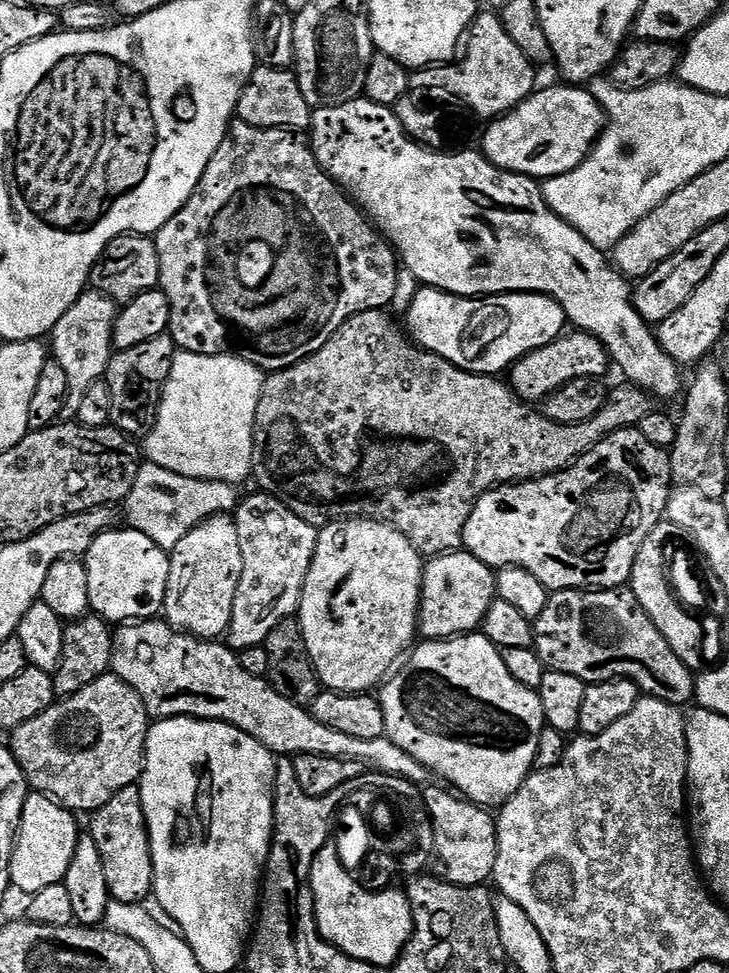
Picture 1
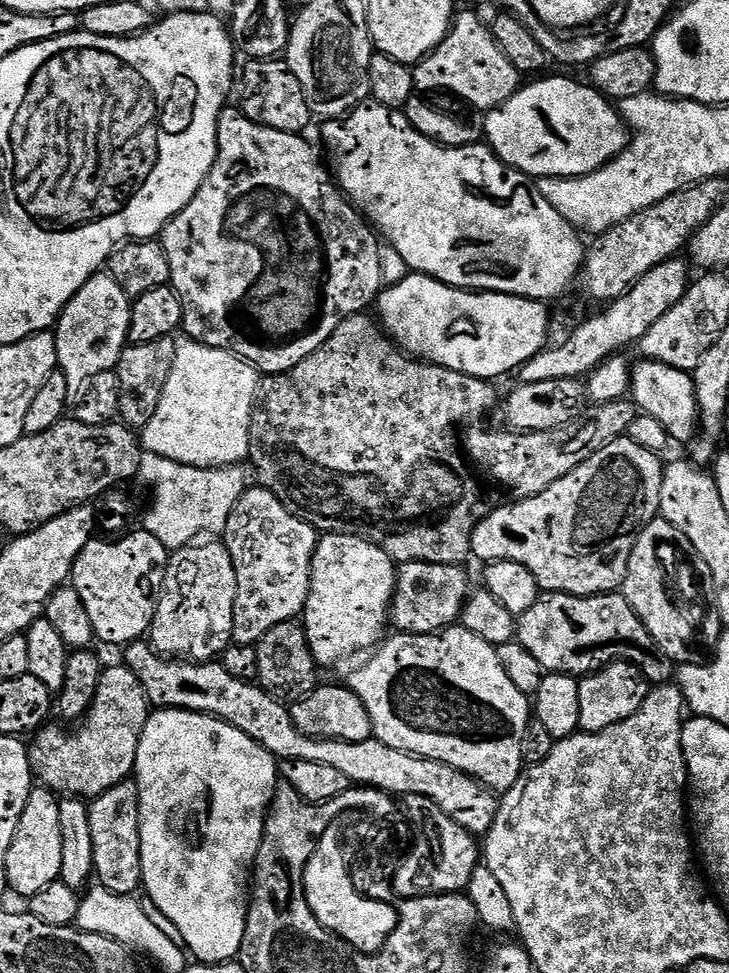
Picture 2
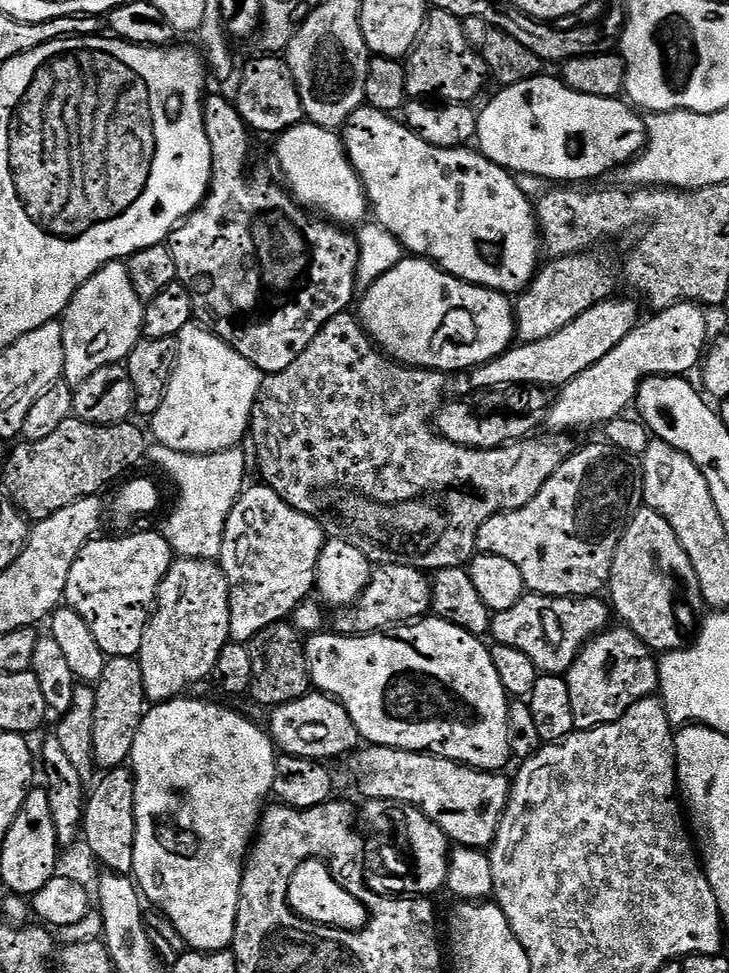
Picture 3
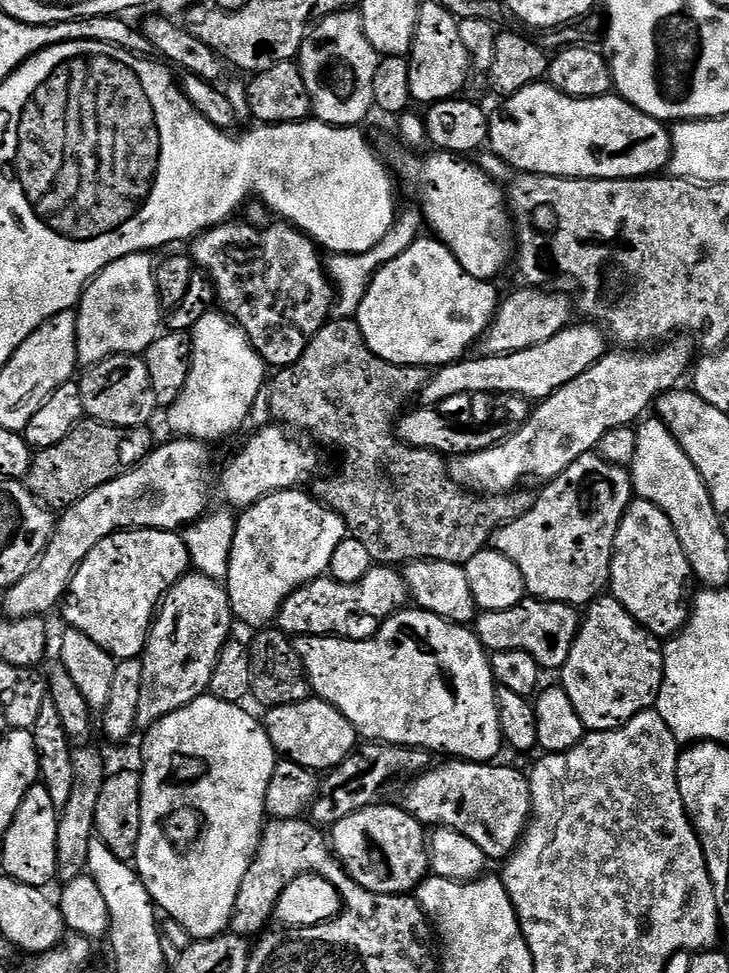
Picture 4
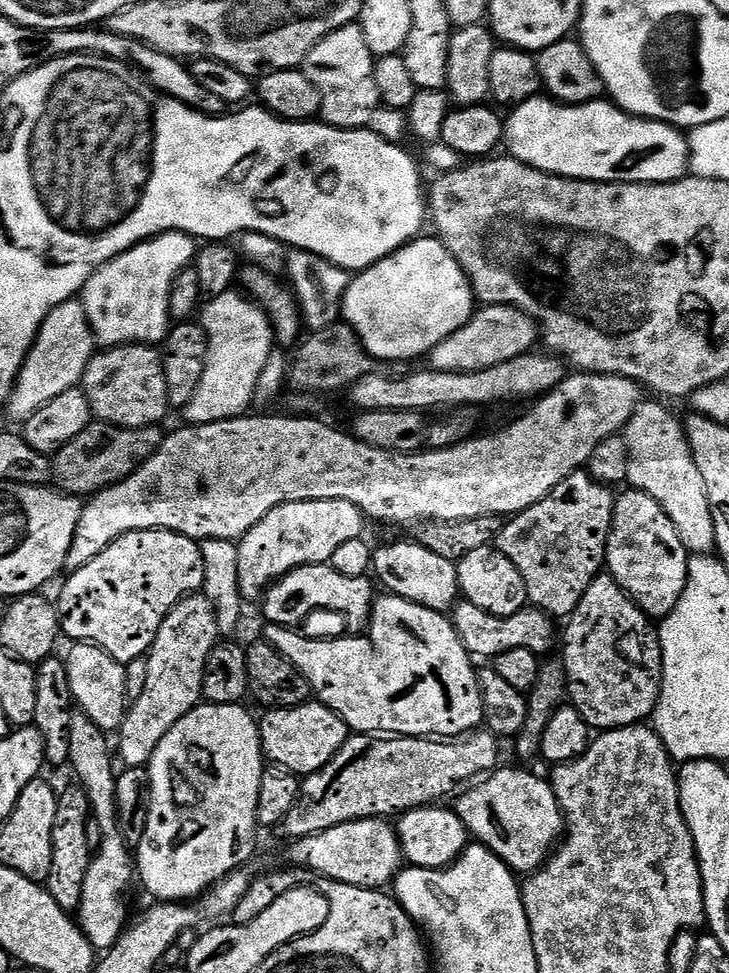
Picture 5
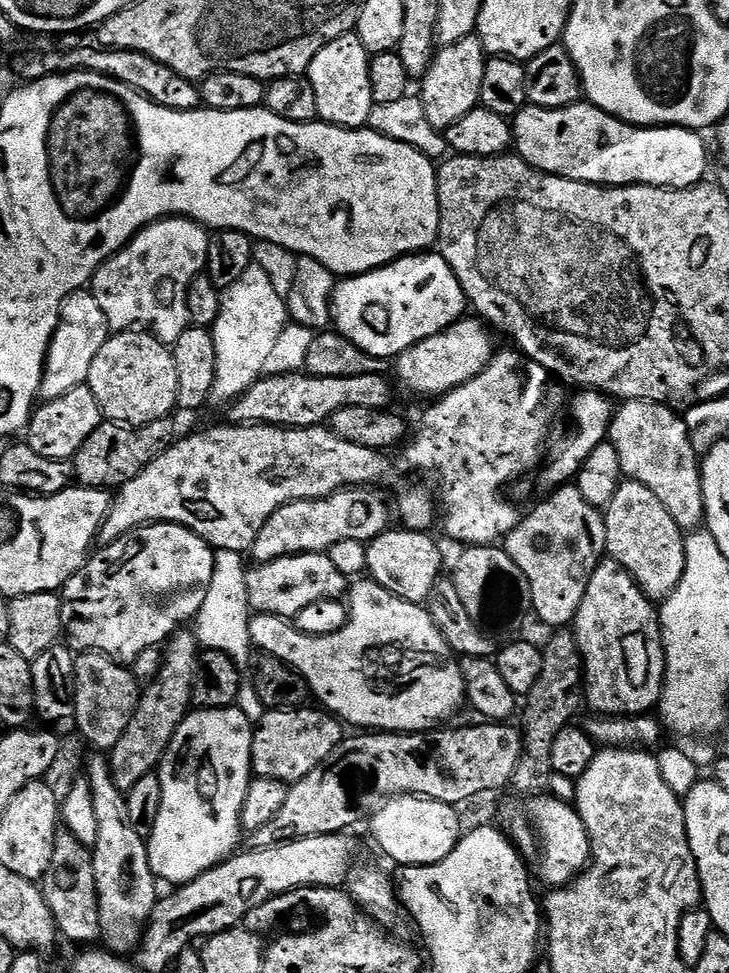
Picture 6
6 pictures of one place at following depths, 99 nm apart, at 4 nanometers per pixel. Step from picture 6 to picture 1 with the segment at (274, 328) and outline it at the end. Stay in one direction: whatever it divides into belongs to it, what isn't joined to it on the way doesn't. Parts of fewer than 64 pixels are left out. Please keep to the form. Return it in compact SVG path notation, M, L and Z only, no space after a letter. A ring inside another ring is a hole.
M177 351L172 357L172 369L158 396L160 409L156 412L156 425L144 444L147 463L157 464L186 478L217 480L240 486L244 479L252 476L252 427L265 379L261 368L234 355L203 356Z

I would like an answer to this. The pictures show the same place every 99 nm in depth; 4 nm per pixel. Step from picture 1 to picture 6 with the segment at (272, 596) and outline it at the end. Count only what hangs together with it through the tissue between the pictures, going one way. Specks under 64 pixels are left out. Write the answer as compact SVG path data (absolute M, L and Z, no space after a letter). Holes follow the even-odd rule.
M371 487L345 488L333 494L323 496L321 500L296 500L293 504L282 506L258 530L258 538L254 538L254 546L250 549L251 559L258 564L269 564L278 558L286 558L303 552L327 552L338 542L347 540L363 540L365 542L374 539L378 534L389 531L388 504Z

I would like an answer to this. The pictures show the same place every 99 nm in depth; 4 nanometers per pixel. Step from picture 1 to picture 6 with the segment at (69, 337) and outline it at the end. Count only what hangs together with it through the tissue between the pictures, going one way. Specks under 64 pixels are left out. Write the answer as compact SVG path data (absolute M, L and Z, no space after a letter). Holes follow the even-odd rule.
M169 218L148 224L125 246L102 264L90 281L90 290L94 294L102 314L106 314L106 322L113 333L143 330L166 345L174 345L178 338L190 327L188 322L188 306L186 296L190 290L190 282L206 269L206 250L210 232L203 224L195 220Z

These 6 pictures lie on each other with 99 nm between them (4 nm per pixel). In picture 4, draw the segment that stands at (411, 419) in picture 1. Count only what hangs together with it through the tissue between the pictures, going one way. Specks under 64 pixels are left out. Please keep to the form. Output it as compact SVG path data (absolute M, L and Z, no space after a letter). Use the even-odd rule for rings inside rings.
M329 319L328 323L322 325L318 330L318 334L314 334L314 338L306 346L302 358L298 358L298 362L294 362L290 366L279 369L273 376L276 376L273 380L271 377L270 380L273 417L281 425L292 430L299 430L301 433L315 438L321 445L323 445L322 443L333 444L334 447L341 448L348 455L348 465L345 466L344 473L341 476L332 476L329 480L317 479L315 481L315 484L317 484L314 496L320 503L325 504L326 507L337 512L344 519L345 529L350 533L351 539L362 542L362 546L366 546L370 558L377 565L403 566L412 564L416 560L437 560L438 562L450 562L451 564L463 566L468 563L470 558L474 558L474 554L483 552L489 547L491 538L498 529L510 522L514 522L516 518L532 509L533 493L524 492L525 490L513 490L507 494L477 494L450 478L449 465L446 463L445 457L441 456L439 452L432 452L428 448L414 448L411 444L404 443L396 435L394 425L401 419L405 409L409 407L407 404L411 400L415 401L419 397L420 391L428 385L430 379L429 369L414 364L391 364L382 358L378 358L378 354L374 354L374 350L370 350L370 346L366 346L366 338L362 334L362 330L357 326L355 319Z

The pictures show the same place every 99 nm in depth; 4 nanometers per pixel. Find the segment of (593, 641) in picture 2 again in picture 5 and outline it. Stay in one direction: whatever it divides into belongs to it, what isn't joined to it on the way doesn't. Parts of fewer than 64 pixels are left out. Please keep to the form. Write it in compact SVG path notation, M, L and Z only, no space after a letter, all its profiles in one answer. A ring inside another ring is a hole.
M461 599L451 613L450 619L466 650L476 658L494 658L498 654L506 654L506 650L530 650L544 658L551 653L548 651L558 644L557 621L547 612L531 606L525 606L509 616L492 616L486 610L474 606L469 600Z

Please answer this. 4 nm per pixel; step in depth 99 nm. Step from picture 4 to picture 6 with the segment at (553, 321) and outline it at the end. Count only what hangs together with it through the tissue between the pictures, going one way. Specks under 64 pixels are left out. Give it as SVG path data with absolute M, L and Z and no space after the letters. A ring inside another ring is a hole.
M461 318L446 330L410 346L401 356L395 357L394 380L408 392L416 396L445 396L452 389L478 378L482 370L491 362L494 355L489 325L479 318ZM489 332L489 333L488 333ZM400 383L400 384L399 384Z

